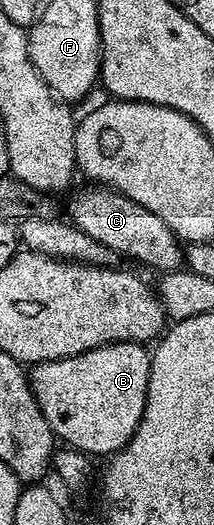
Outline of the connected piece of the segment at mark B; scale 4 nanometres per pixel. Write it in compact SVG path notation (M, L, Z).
M104 343L65 359L45 359L31 368L32 392L61 444L89 457L111 457L130 441L142 421L152 356L143 343Z

